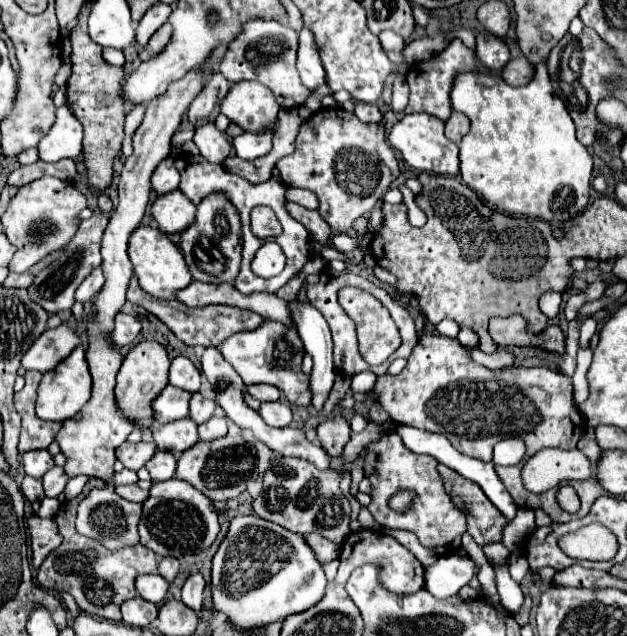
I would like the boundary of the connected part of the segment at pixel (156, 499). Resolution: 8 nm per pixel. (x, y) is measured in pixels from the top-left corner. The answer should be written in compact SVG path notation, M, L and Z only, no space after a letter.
M178 478L166 482L154 482L150 488L150 496L144 502L142 518L140 518L140 544L150 548L160 556L174 556L182 558L194 550L208 550L218 532L218 512L210 498L206 498L200 490L182 482Z

